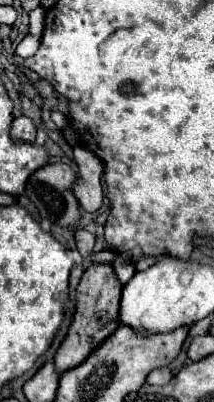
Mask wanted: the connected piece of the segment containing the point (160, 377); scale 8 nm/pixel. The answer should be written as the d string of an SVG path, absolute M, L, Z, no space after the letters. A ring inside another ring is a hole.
M157 368L153 370L149 376L147 376L147 384L157 384L157 386L163 386L171 380L171 370L169 368Z

